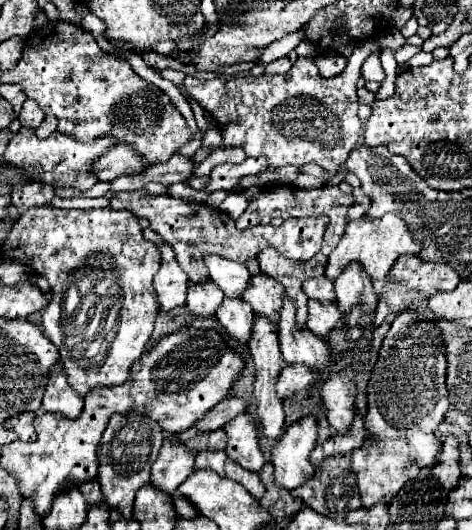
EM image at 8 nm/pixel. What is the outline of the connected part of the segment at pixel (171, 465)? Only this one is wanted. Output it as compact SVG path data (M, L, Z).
M168 431L164 433L162 451L156 463L152 465L150 475L150 483L154 483L154 487L166 493L174 493L178 483L182 483L182 479L186 479L194 471L194 457L196 457L194 451L186 451L186 443L178 443L180 447L174 447L174 443L170 443L174 435L178 433Z

